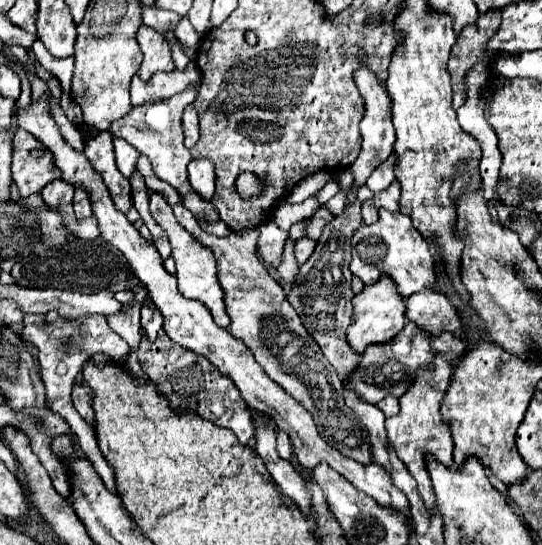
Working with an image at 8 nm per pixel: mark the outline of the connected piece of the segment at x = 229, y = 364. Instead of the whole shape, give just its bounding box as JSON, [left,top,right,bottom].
[17,101,409,515]

